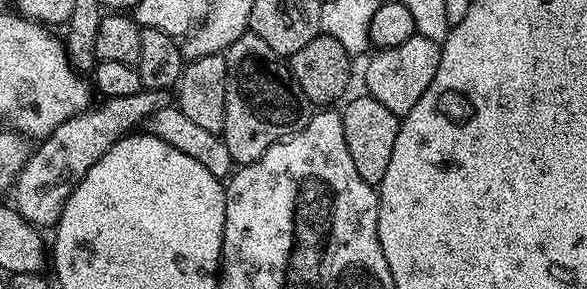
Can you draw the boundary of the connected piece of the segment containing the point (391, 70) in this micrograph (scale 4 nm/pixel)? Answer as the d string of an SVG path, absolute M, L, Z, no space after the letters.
M417 35L406 39L406 43L398 43L398 47L373 52L373 57L368 61L368 70L364 73L364 81L368 84L367 96L378 99L382 107L398 115L410 112L414 103L426 95L426 87L430 87L438 71L440 50L437 42Z

